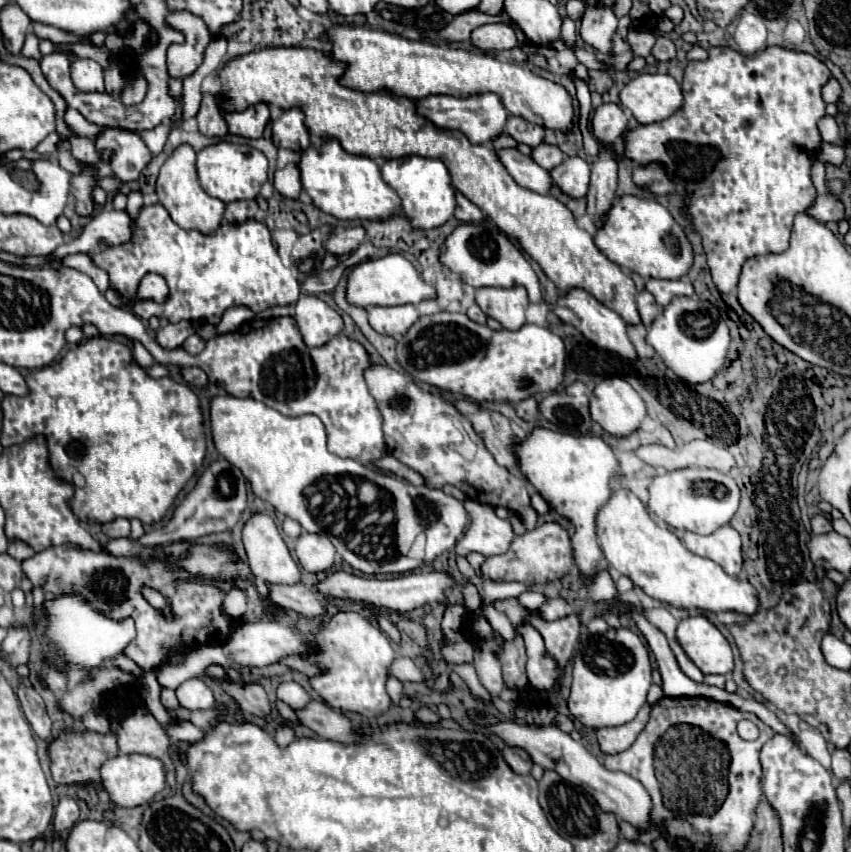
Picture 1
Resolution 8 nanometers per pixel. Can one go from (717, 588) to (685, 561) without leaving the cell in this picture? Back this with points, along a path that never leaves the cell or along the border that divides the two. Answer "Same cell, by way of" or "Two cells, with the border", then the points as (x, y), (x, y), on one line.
Same cell, by way of (701, 573)

